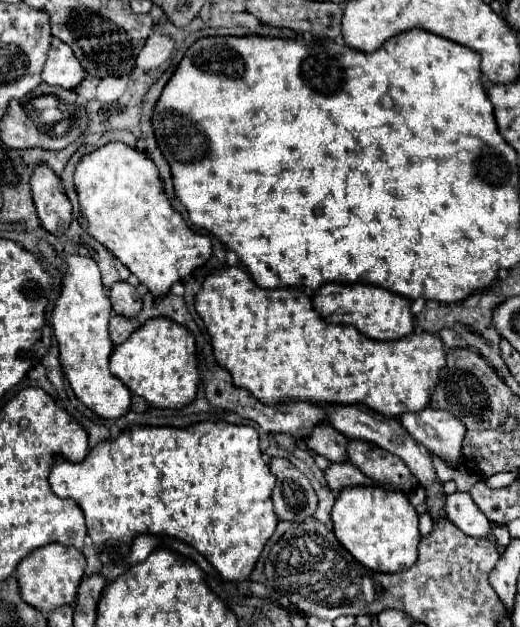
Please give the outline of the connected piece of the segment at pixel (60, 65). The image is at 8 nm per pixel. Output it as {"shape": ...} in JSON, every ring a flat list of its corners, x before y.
{"shape":[[54,37,42,71,42,81,48,85,74,89,84,81,84,77,86,77,86,71,82,69,80,61,74,57,72,49,64,41]]}

